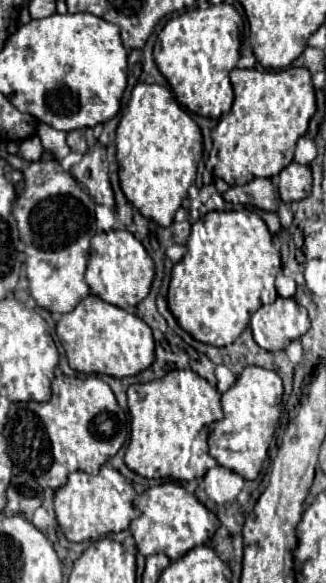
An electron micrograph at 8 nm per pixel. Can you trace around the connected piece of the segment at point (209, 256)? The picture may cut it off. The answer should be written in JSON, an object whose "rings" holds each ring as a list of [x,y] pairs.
{"rings":[[[253,209],[211,211],[197,223],[193,223],[187,241],[187,253],[183,261],[173,267],[167,295],[169,309],[175,315],[177,323],[197,341],[215,347],[227,347],[247,329],[253,311],[257,311],[261,305],[271,304],[276,300],[278,294],[275,277],[281,269],[281,255],[275,249],[273,237],[257,211]]]}

